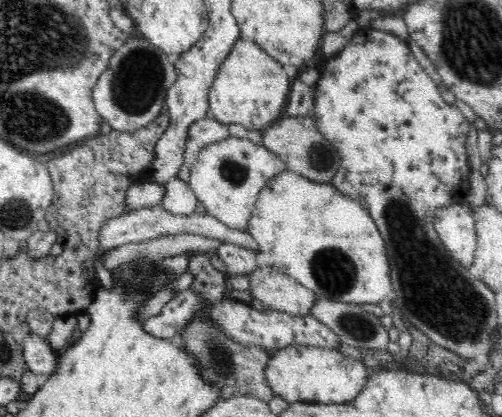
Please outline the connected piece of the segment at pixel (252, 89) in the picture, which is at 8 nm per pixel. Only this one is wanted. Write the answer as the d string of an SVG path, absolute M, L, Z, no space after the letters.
M238 40L209 87L209 111L221 123L239 123L247 130L262 131L284 116L294 73L281 66L253 41Z

